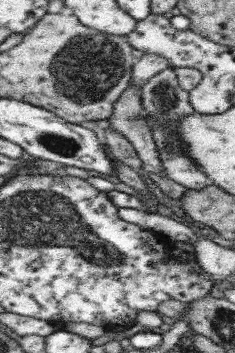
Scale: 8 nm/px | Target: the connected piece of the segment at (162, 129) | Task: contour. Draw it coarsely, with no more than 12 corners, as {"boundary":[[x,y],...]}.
{"boundary":[[170,67],[142,88],[162,165],[188,190],[212,185],[176,123],[194,113]]}

